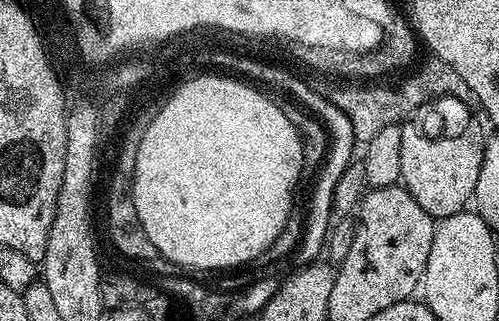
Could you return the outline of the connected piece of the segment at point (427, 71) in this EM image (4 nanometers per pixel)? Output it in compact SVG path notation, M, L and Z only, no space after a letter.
M432 55L422 63L423 61L411 74L404 77L409 79L402 80L397 87L353 85L351 82L331 77L313 78L310 86L319 95L326 97L326 101L338 105L338 109L342 109L346 117L350 117L350 125L354 125L354 137L361 144L367 145L370 137L375 137L381 129L386 129L386 125L403 124L404 120L409 119L422 105L428 104L431 99L440 98L440 91L445 95L455 95L456 99L462 100L463 103L469 104L473 100L473 91L466 81L458 73L454 73L454 69L441 58Z

